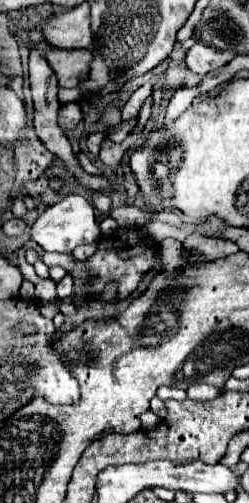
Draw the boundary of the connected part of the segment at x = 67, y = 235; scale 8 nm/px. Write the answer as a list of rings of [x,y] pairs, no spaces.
[[[68,194],[64,196],[58,204],[48,206],[34,222],[30,238],[40,244],[48,252],[62,252],[62,254],[72,254],[74,248],[86,246],[86,244],[96,244],[100,240],[100,228],[94,220],[94,206],[90,204],[88,198],[82,194]]]

